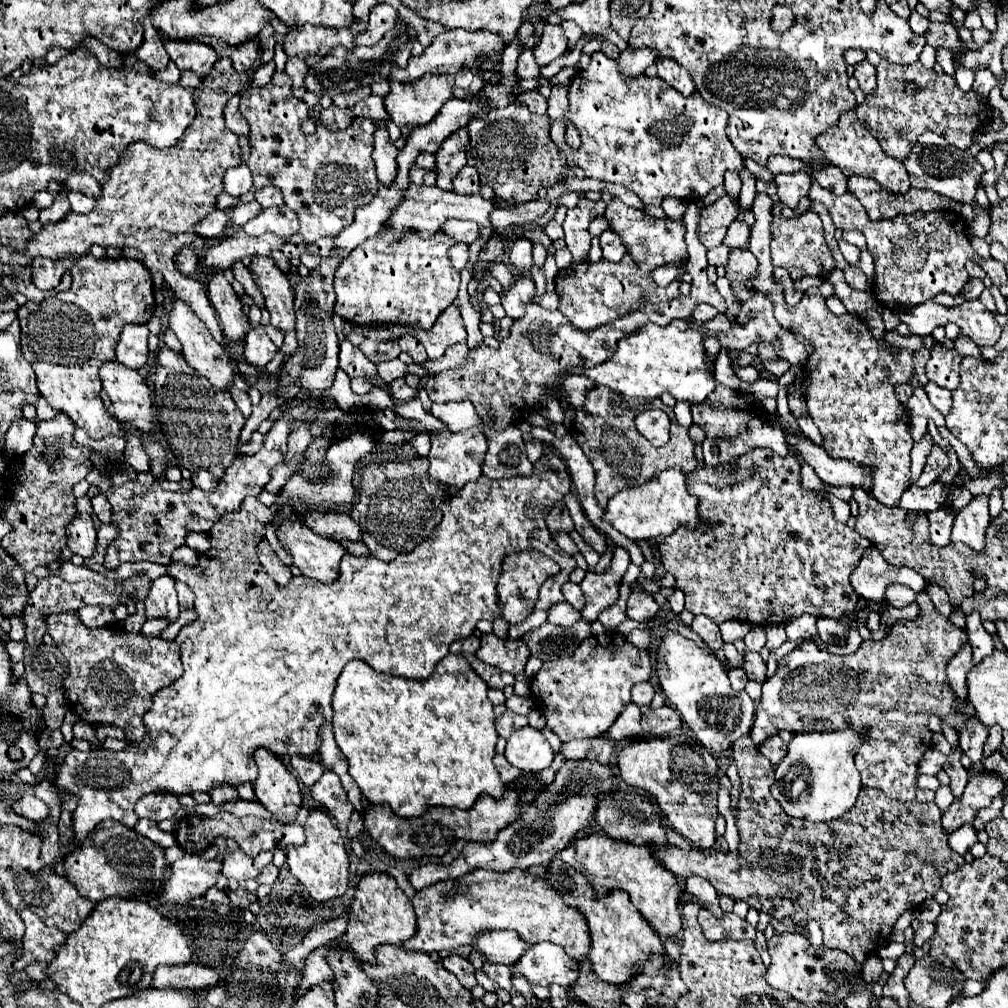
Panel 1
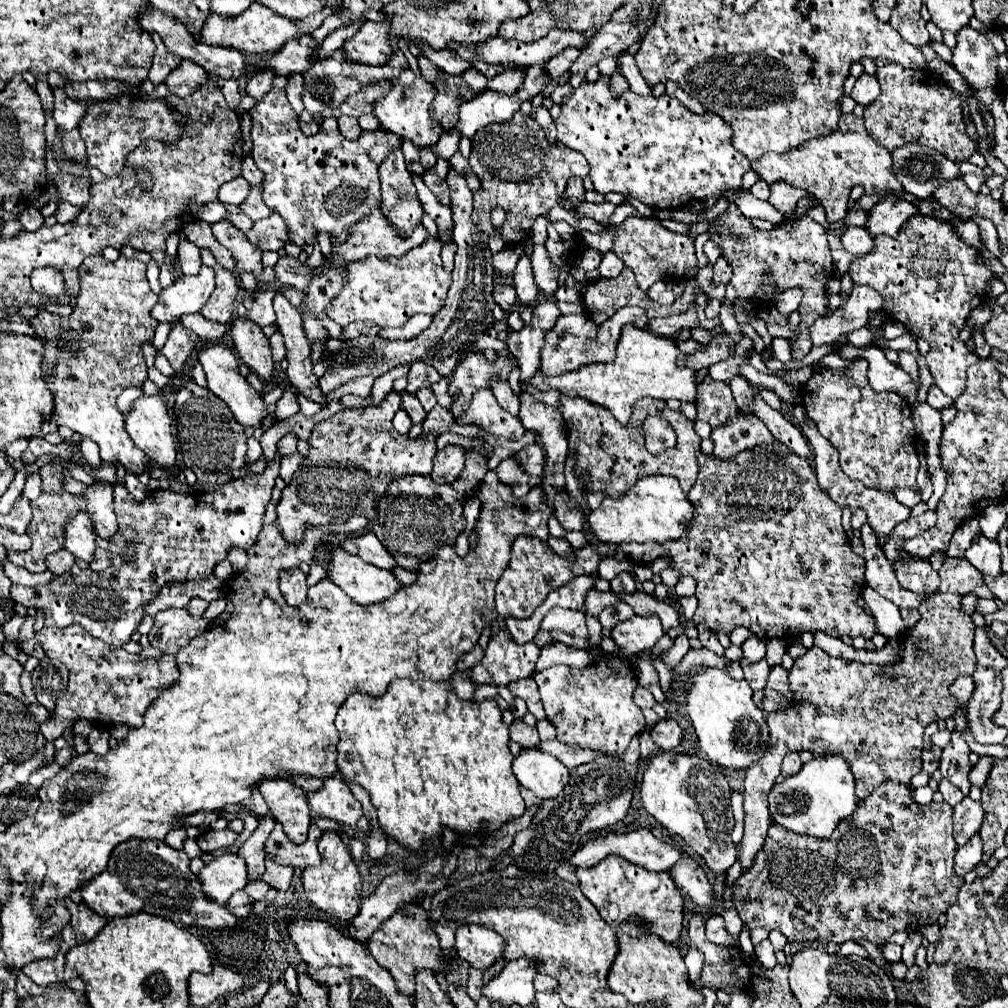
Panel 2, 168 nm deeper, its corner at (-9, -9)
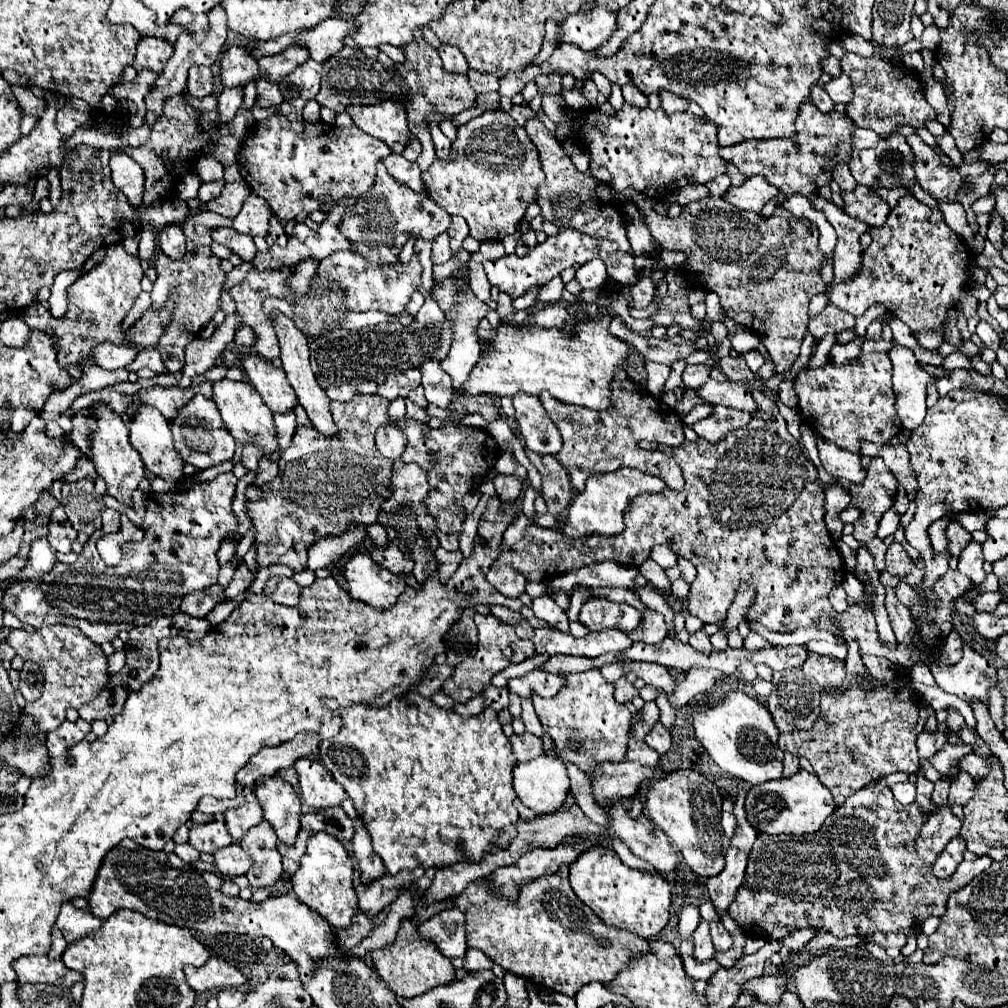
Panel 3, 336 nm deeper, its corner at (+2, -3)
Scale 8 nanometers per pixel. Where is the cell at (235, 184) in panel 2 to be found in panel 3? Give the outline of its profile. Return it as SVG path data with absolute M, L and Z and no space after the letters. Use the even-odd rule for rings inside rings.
M213 181L213 183L203 183L201 185L201 189L199 189L199 199L203 201L203 203L207 203L207 201L211 201L211 199L215 199L219 193L221 193L221 187L223 187L225 183L223 181Z

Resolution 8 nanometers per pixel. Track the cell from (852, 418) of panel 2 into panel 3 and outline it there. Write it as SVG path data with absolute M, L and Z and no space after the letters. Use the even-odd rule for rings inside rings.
M885 352L862 353L857 363L849 365L823 365L819 369L803 367L795 379L801 418L817 431L817 435L851 453L859 453L861 441L885 445L901 431L901 421L895 413L892 370L891 360Z

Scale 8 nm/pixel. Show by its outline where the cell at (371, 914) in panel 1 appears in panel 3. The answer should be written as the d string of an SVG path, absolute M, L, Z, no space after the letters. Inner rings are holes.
M405 919L405 923L401 923L395 943L377 949L371 955L373 955L373 965L379 973L379 977L391 987L391 991L397 997L409 997L409 999L419 997L425 991L429 991L437 985L447 985L455 979L455 969L453 969L451 961L445 955L441 955L441 951L437 951L437 947L433 947L429 941L419 939L419 933L409 919Z

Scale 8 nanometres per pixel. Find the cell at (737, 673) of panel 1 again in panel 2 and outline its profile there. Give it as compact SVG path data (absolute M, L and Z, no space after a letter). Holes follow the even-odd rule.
M742 659L740 665L742 665L742 669L744 669L744 679L748 681L748 685L750 685L754 691L764 689L770 665L768 665L764 659L758 661L758 663L748 663L746 659Z

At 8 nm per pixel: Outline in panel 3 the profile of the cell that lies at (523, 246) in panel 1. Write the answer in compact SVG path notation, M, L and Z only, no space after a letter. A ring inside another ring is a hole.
M499 293L499 299L497 299L497 313L499 313L501 321L505 321L509 315L513 315L511 299L509 299L505 293Z

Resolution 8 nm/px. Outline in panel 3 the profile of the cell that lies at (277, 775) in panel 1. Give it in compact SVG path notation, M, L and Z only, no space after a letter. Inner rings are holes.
M269 777L257 783L255 795L263 809L263 817L271 823L279 841L293 845L301 819L301 801L295 789L279 777Z

